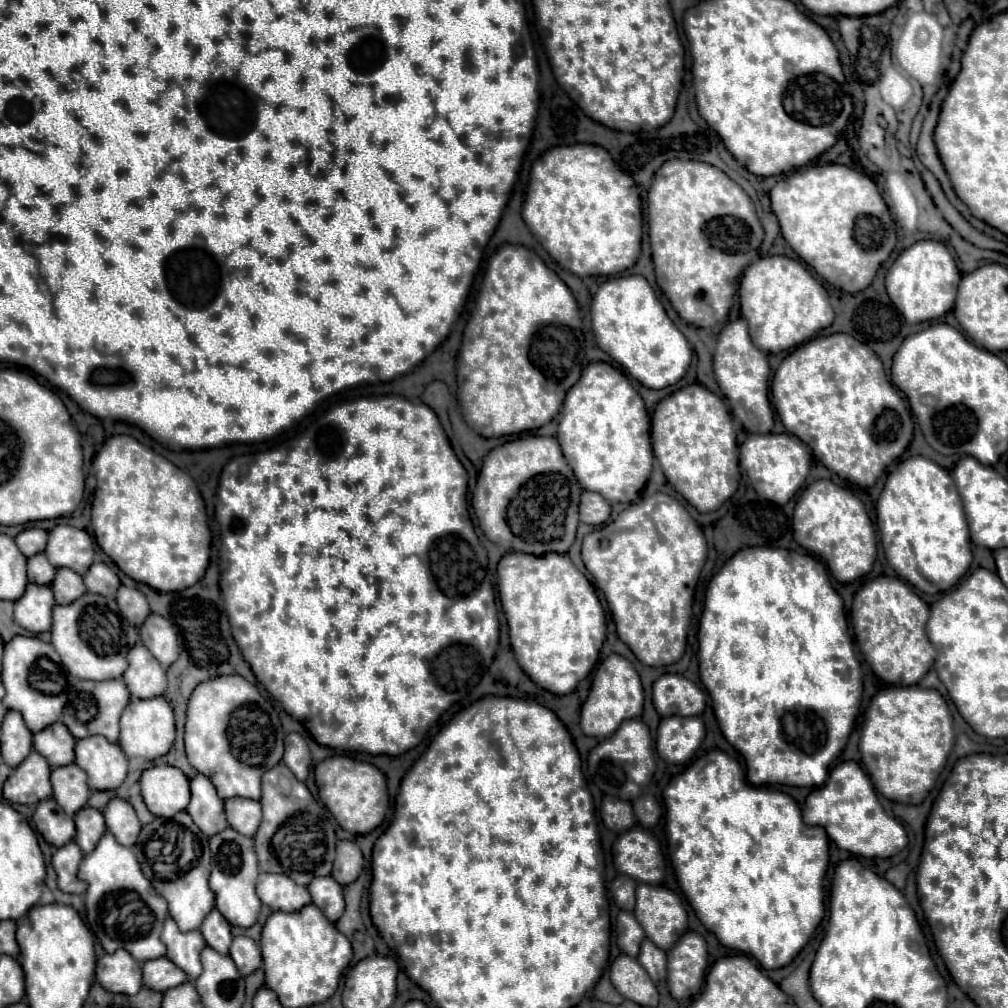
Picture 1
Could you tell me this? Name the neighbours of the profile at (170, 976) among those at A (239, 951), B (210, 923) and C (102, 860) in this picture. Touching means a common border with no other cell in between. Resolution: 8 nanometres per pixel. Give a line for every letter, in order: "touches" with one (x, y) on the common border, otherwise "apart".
A: apart
B: apart
C: touches (153, 959)

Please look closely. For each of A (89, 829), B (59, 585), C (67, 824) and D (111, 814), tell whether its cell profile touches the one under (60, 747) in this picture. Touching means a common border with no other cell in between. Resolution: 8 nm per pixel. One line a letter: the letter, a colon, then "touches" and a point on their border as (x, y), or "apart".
A: apart
B: apart
C: apart
D: apart

